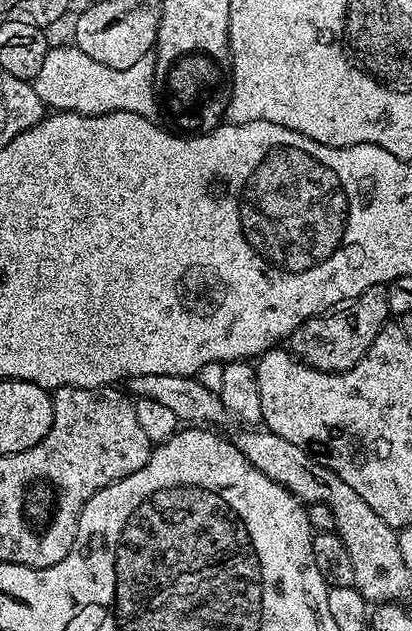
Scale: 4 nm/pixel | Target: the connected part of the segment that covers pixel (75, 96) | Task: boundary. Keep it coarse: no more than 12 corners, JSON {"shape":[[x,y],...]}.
{"shape":[[67,42],[32,81],[47,109],[153,117],[153,55],[124,70]]}

